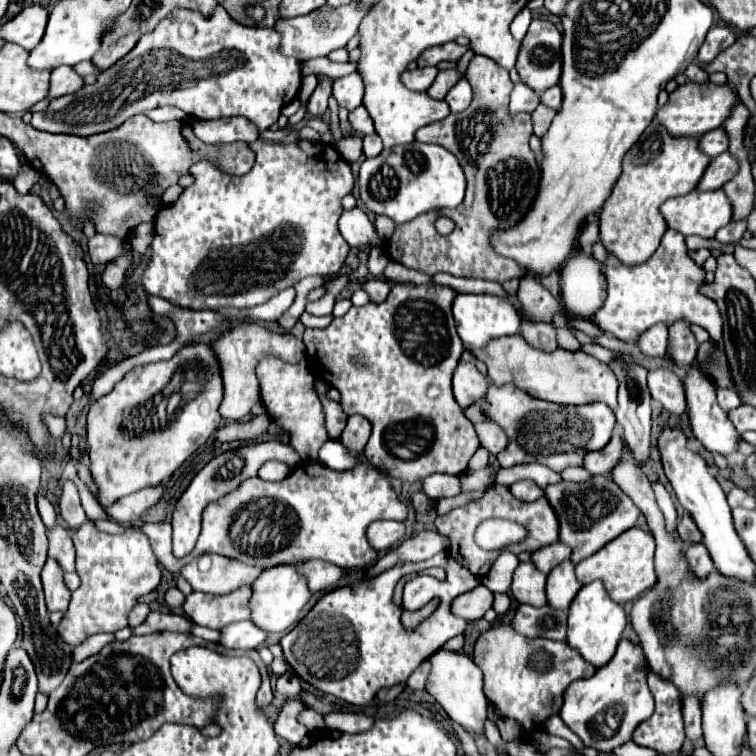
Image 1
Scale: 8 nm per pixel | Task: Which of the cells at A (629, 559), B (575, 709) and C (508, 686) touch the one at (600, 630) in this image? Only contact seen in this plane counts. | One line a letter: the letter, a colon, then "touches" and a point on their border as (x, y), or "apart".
A: touches (607, 591)
B: touches (612, 655)
C: touches (581, 654)

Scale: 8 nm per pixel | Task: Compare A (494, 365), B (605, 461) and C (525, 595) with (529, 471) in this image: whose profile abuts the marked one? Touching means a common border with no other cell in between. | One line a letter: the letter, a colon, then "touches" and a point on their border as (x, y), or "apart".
A: apart
B: apart
C: apart

